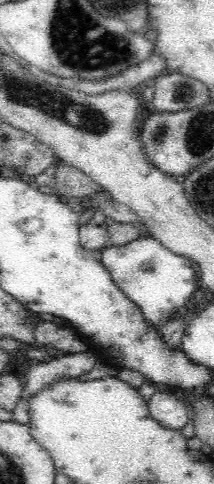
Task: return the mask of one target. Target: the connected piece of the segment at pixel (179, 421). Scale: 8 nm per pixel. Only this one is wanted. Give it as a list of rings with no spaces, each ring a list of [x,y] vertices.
[[[156,391],[147,405],[152,418],[164,428],[180,431],[188,422],[188,413],[184,402],[173,394],[168,396],[166,391]]]

